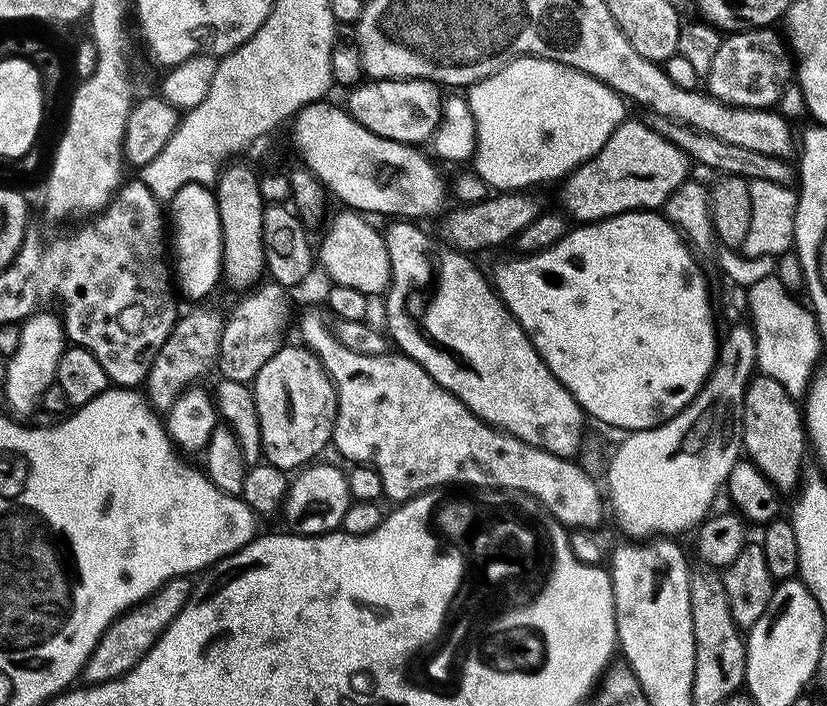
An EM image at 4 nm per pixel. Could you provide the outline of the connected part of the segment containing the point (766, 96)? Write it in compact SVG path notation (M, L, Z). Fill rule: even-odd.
M775 27L747 28L744 32L733 32L725 35L718 46L718 54L714 54L714 60L710 62L706 73L708 88L706 92L713 100L730 107L771 109L780 100L788 80L794 76L794 60L790 55L789 45L785 37L776 33Z

